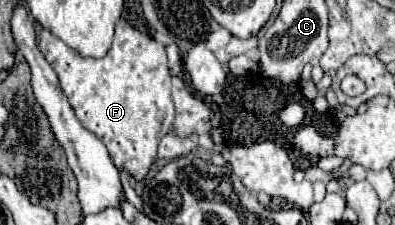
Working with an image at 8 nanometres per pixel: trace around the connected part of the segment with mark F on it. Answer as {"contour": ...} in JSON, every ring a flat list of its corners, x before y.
{"contour":[[120,20,116,24,112,48,100,60,78,56,48,30,40,32,38,46,48,64,58,74,62,92,66,94,82,126,104,142,118,170,132,174,136,180,142,180,156,160,156,150,164,136,164,116,166,132,172,130,176,118,170,96,172,78,164,44,132,28,126,20]]}

